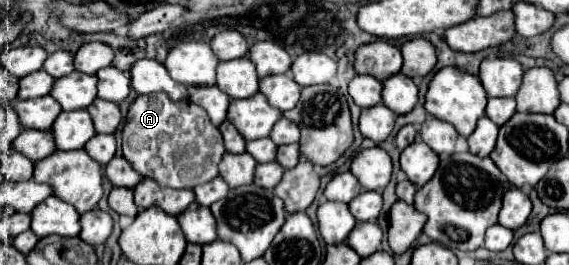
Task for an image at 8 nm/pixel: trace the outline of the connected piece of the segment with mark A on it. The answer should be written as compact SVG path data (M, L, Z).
M166 93L140 95L130 105L124 121L124 129L122 129L122 151L124 151L124 157L130 161L130 165L142 177L154 179L160 187L172 187L172 189L194 189L196 185L208 183L218 175L218 163L226 153L222 135L218 127L212 125L206 111L188 99L172 101Z

